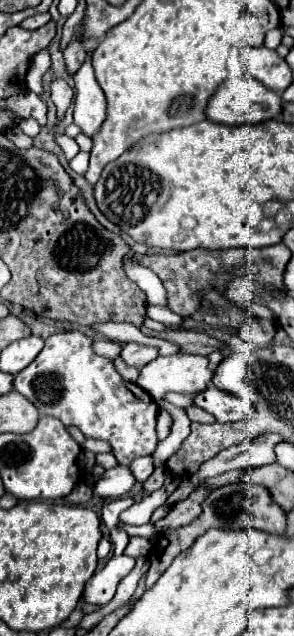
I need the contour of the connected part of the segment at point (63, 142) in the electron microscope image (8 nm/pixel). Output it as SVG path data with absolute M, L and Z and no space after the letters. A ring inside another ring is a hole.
M54 133L54 141L60 145L60 149L64 151L64 155L66 155L68 161L70 161L78 151L80 151L80 147L76 145L76 141L70 139L70 137L64 135L64 133Z

